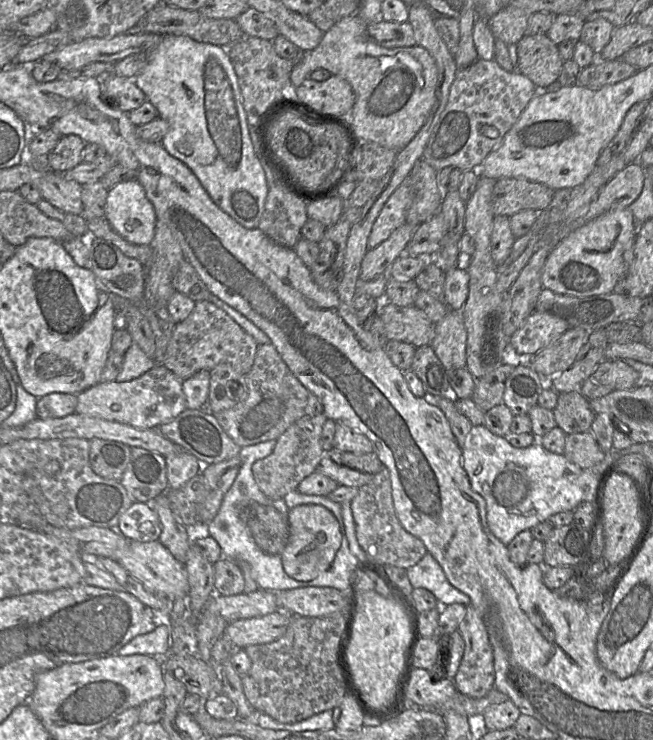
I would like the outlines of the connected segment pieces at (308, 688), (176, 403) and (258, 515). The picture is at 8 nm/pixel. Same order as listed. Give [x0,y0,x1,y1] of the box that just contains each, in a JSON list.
[[242,611,345,723],[75,364,186,429],[240,502,289,555]]

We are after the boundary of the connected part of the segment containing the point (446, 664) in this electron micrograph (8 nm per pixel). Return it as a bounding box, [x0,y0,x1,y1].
[431,630,465,680]

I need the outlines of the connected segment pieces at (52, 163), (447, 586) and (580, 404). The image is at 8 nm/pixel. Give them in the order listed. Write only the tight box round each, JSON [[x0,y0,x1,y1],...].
[[43,135,85,172],[407,552,471,607],[552,389,596,435]]

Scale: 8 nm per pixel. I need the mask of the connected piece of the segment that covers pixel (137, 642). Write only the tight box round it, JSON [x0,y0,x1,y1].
[117,624,169,658]

